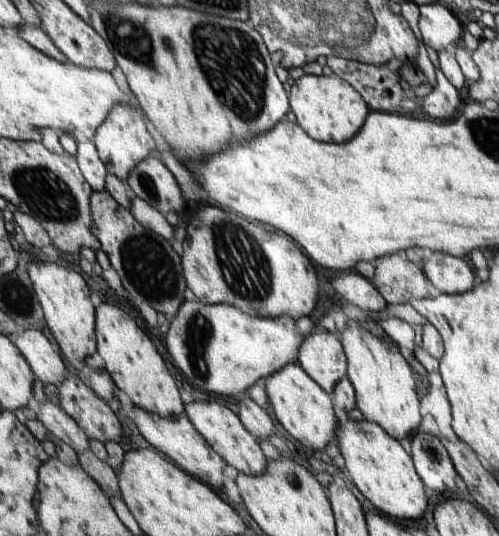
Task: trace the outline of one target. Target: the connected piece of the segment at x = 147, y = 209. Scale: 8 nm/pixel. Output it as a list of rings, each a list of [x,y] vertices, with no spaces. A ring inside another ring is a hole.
[[[133,190],[129,191],[128,197],[130,200],[130,211],[135,217],[135,220],[137,220],[143,228],[156,232],[165,238],[165,240],[173,240],[175,228],[165,219],[165,214],[153,208],[141,197],[138,197]]]

